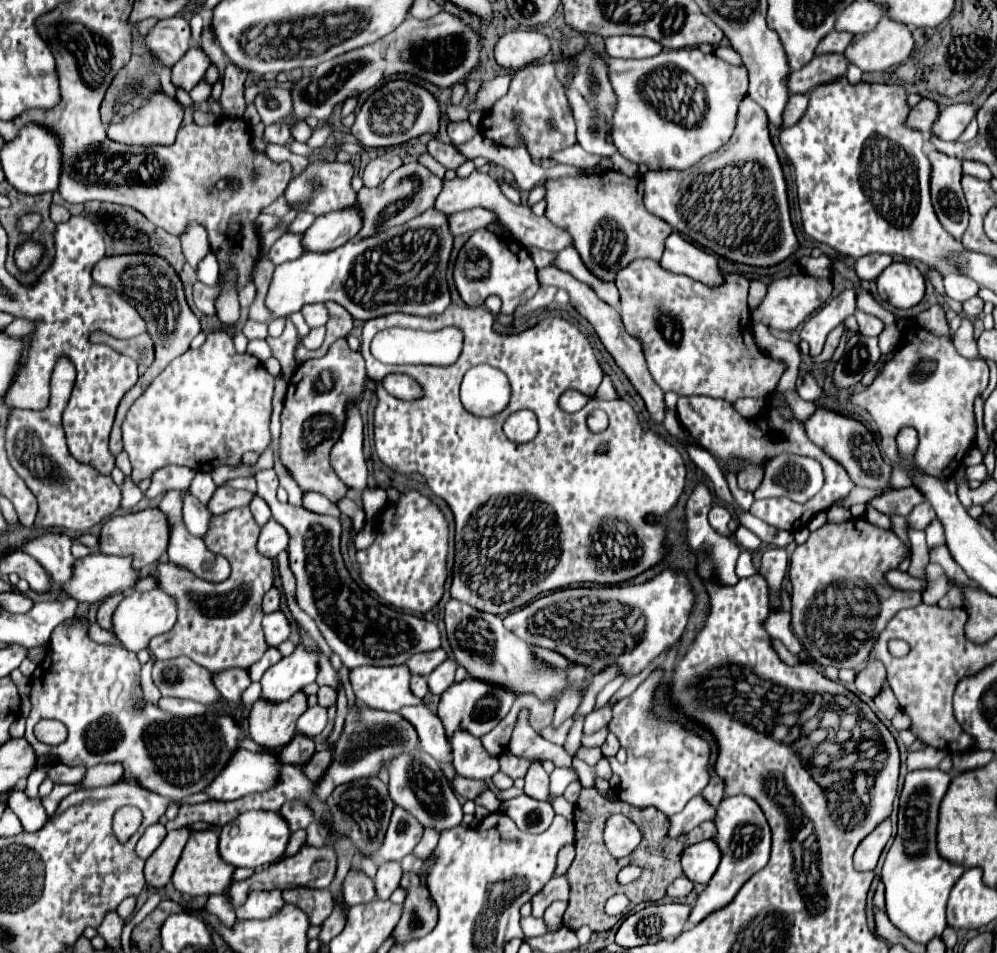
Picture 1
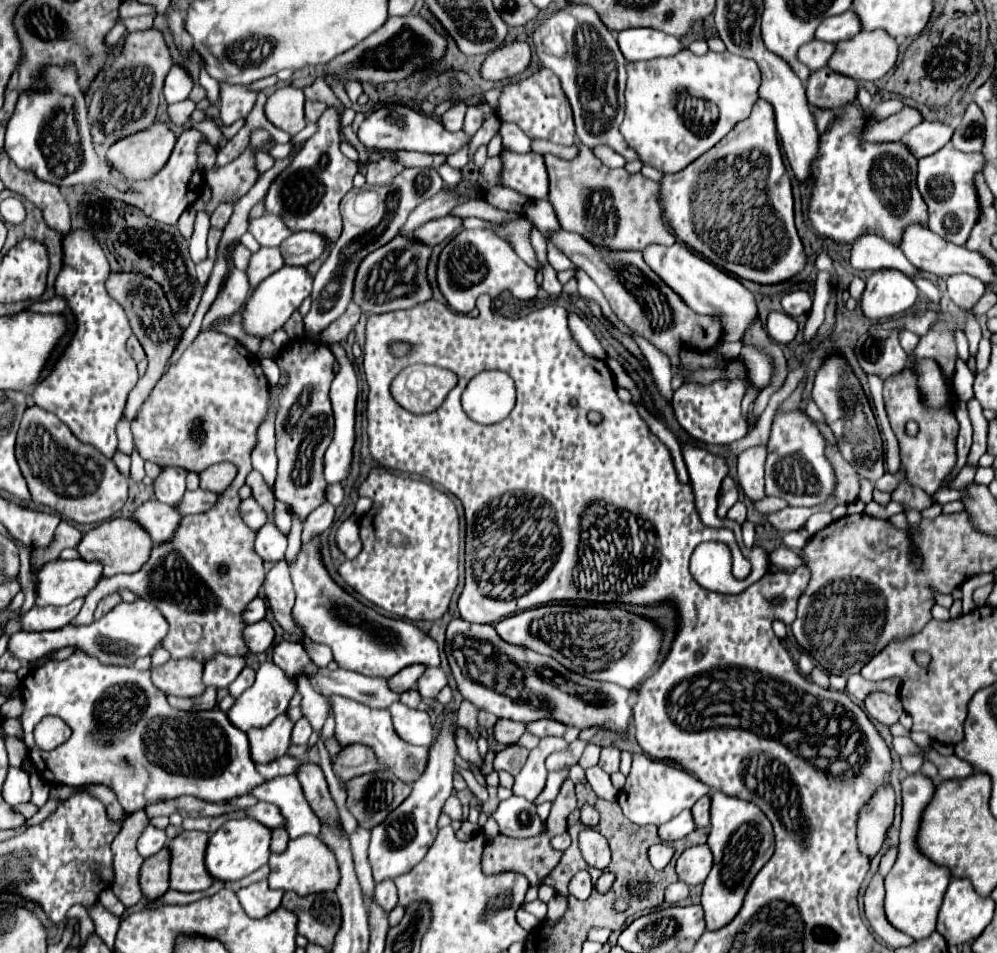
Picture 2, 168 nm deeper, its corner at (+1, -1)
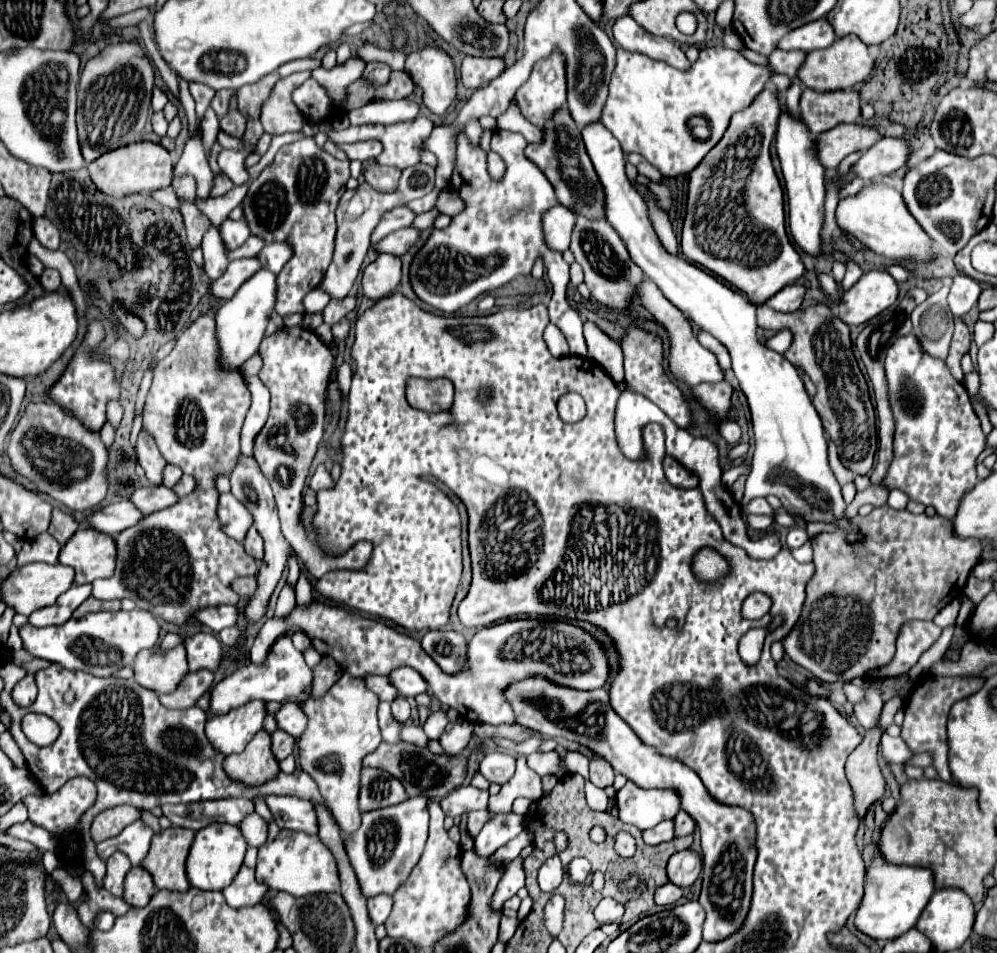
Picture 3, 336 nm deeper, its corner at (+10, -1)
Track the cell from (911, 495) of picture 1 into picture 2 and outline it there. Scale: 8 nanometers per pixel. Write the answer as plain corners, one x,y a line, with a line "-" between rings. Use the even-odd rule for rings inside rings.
965,465
958,473
956,478
951,482
952,489
960,490
968,484
972,483
977,471
977,467
972,465

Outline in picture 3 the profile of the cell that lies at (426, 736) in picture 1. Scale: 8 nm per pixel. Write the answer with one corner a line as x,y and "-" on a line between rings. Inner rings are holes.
379,703
379,727
383,733
383,741
387,741
387,743
399,741
399,731
403,725
391,717
389,703

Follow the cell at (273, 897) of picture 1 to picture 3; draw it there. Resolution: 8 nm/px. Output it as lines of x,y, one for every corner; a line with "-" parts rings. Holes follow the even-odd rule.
243,865
241,871
235,875
233,883
229,887
225,887
223,895
225,895
229,907
239,909
239,907
257,905
267,891
269,889
255,879
255,871
251,867

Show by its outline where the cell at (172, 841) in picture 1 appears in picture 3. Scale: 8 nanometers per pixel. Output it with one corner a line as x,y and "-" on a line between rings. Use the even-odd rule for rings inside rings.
133,867
125,877
125,893
123,901
131,907
145,907
155,893
155,885
151,875
143,867

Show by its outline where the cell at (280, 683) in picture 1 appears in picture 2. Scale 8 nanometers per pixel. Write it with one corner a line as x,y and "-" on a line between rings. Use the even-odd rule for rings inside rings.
262,663
260,669
256,671
256,683
236,699
234,707
228,711
228,719
242,731
248,731
250,727
266,727
276,715
288,709
288,703
294,693
296,693
296,685
292,677
288,677
274,663

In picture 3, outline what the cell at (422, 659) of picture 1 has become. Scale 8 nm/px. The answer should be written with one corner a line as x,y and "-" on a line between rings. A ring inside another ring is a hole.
365,675
365,685
379,697
379,701
393,701
397,697
397,689
389,683
387,677
381,675

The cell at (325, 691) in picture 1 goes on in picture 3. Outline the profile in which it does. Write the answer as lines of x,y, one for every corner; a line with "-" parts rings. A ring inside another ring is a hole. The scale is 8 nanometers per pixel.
295,703
283,705
275,713
275,721
281,731
289,733
295,739
297,739
297,735
301,735
301,731
305,731
305,715
301,715
301,707

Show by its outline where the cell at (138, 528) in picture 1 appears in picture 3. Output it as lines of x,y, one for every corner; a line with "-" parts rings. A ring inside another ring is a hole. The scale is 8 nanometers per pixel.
77,529
63,545
59,563
75,569
75,585
83,585
113,575
115,553
113,537
93,529

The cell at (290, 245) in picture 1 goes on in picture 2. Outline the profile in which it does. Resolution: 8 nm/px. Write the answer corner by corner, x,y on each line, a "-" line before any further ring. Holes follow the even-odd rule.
260,247
260,251
256,251
252,255
250,265
246,269
250,285
256,287
260,281
264,281
268,275
278,271
280,267
284,267
284,257
282,257
280,249
278,247

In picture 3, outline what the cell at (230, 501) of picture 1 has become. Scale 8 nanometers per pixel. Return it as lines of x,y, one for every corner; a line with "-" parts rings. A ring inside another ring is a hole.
147,485
139,487
129,495
129,501
145,515
159,511
161,507
169,507
169,503
177,503
177,495
173,495
171,489
163,485

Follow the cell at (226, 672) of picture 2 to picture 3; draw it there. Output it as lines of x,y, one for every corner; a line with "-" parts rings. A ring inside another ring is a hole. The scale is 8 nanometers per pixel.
197,633
185,639
187,661
191,671
199,671
201,667
215,671
221,661
221,643
213,633

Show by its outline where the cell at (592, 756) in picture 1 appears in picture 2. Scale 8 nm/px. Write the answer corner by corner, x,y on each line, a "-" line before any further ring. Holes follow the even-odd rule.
594,765
594,767
586,769
586,777
588,777
588,783
598,797
602,797
606,801
616,801
616,789
612,787
608,773
604,773
598,765

